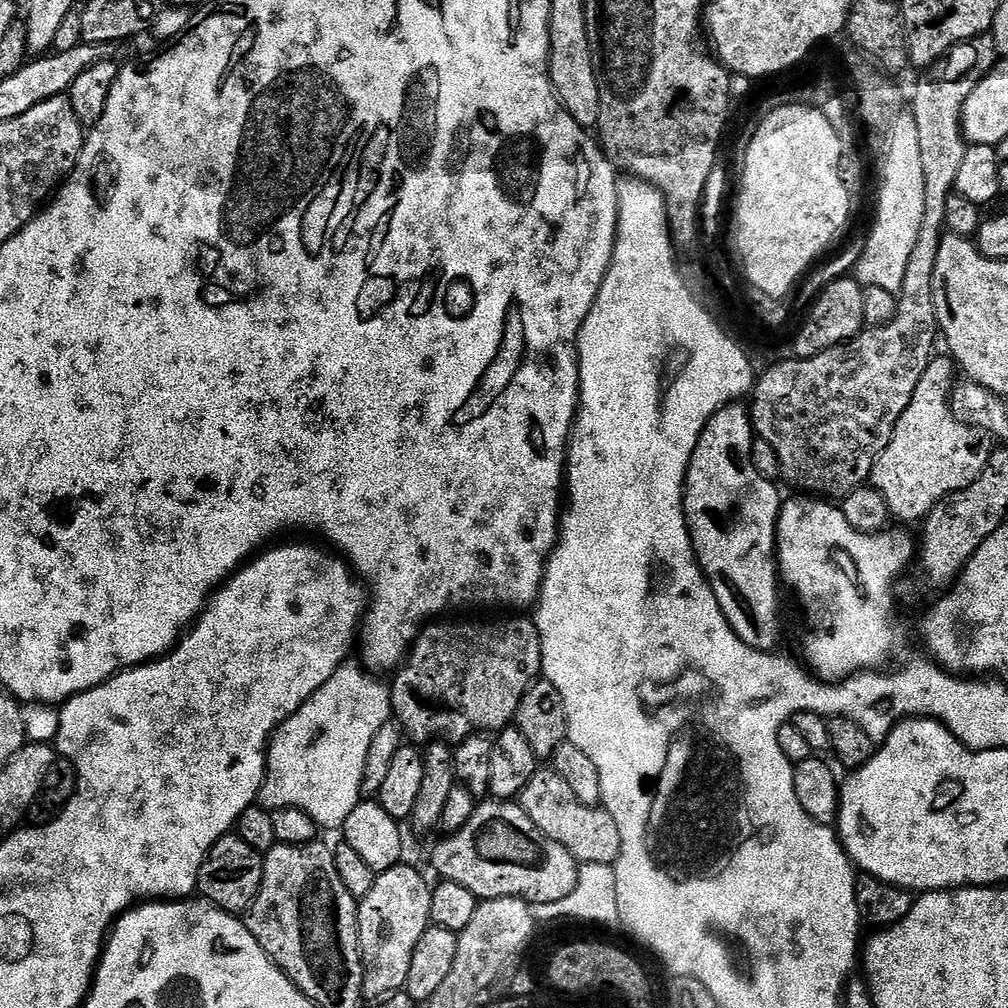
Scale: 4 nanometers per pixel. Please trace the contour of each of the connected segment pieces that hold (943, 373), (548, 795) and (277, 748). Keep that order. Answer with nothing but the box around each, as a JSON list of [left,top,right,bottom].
[[871,354,994,521],[518,767,620,865],[258,662,392,826]]

